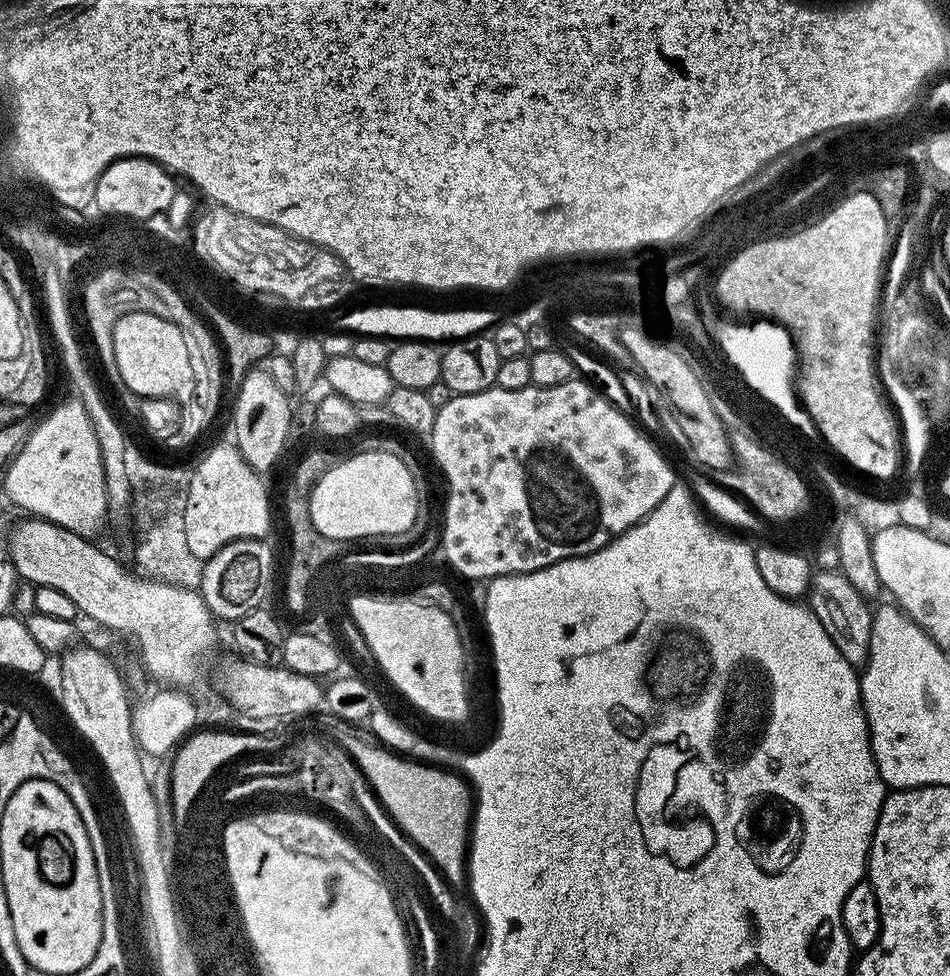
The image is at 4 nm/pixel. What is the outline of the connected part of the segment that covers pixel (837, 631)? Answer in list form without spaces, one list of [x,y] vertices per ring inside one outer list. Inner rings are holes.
[[[839,570],[832,572],[817,571],[812,577],[811,585],[806,593],[807,607],[822,622],[822,630],[830,634],[830,642],[846,658],[846,662],[853,666],[863,665],[868,658],[868,639],[872,629],[871,607],[867,608],[865,597],[847,581]]]

